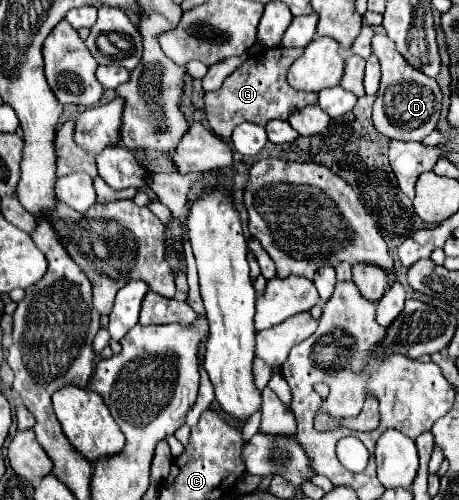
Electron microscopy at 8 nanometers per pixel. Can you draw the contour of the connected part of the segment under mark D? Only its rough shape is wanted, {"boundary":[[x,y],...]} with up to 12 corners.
{"boundary":[[376,34],[381,87],[375,129],[421,141],[443,103],[433,77],[409,67],[385,34]]}

